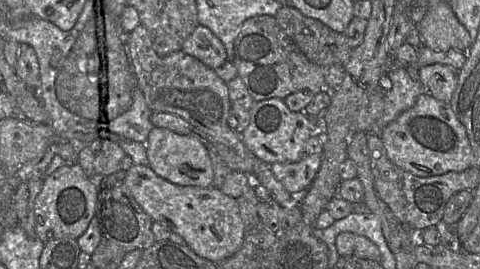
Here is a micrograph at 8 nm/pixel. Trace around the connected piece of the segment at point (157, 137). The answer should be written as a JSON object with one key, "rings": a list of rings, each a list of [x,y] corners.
{"rings":[[[153,128],[144,146],[147,150],[148,165],[159,177],[171,184],[186,188],[215,188],[215,175],[210,153],[198,141]]]}

